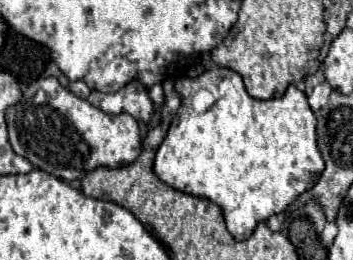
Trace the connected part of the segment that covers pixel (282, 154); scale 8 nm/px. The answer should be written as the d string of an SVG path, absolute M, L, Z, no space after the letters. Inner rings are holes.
M217 66L199 78L177 80L175 90L183 102L169 126L165 140L157 150L155 174L175 190L207 198L221 206L227 230L235 240L249 238L259 222L265 222L271 214L283 212L301 192L309 190L317 176L323 172L325 162L317 148L315 136L317 118L307 104L307 96L295 86L289 86L283 98L257 100L249 96L241 76L235 70ZM199 88L207 88L215 94L215 104L205 114L197 114L191 108L191 98Z

